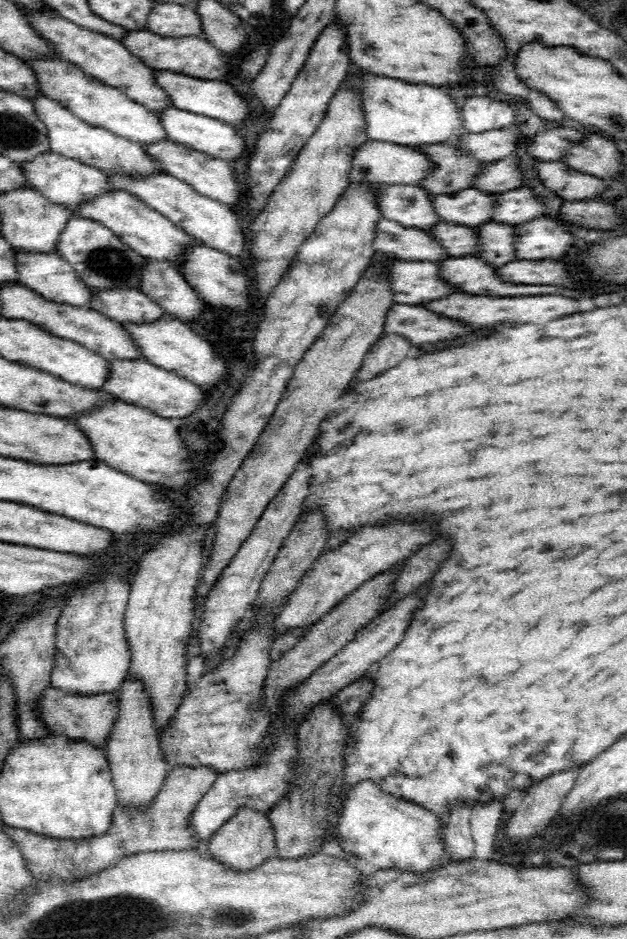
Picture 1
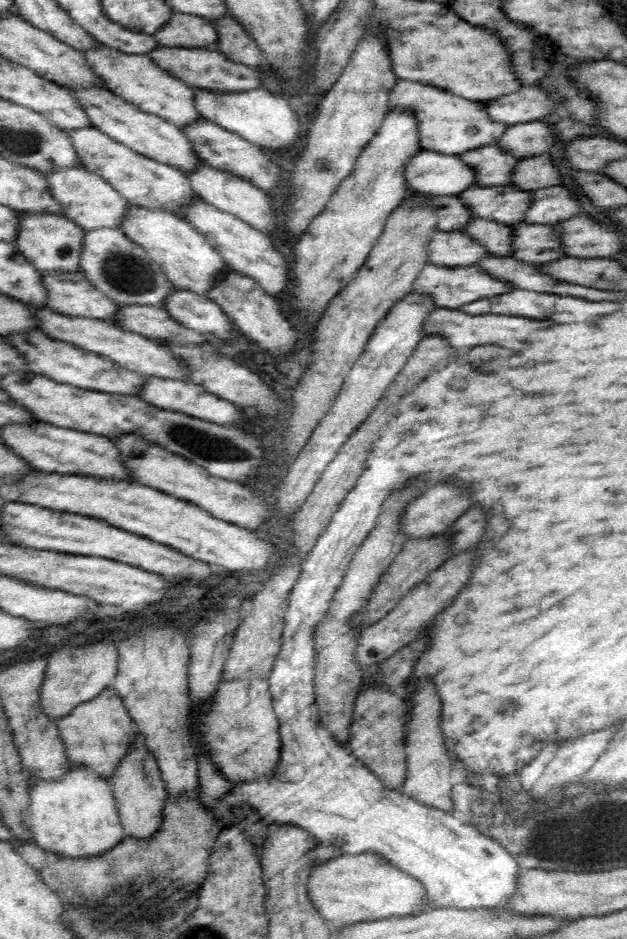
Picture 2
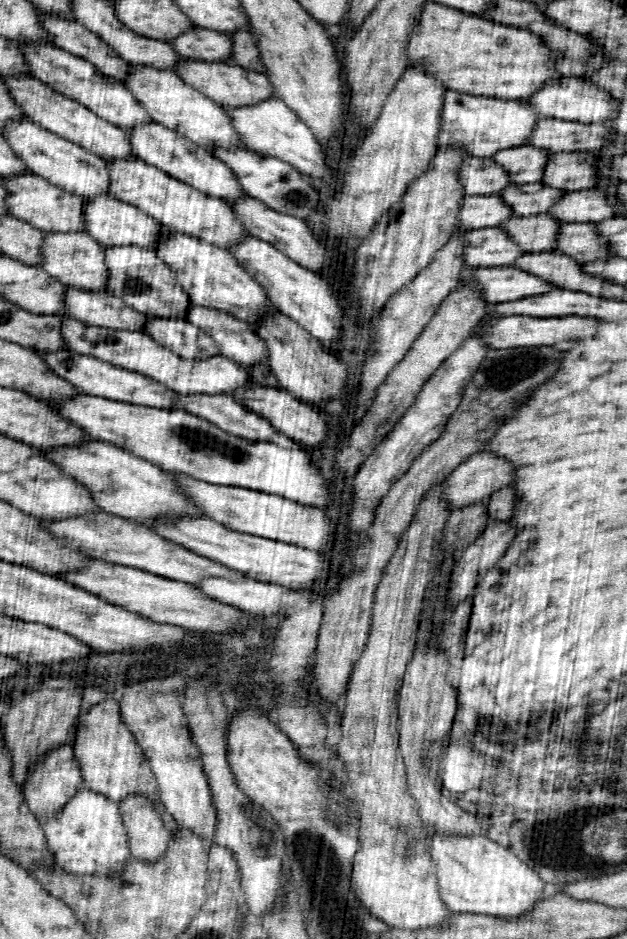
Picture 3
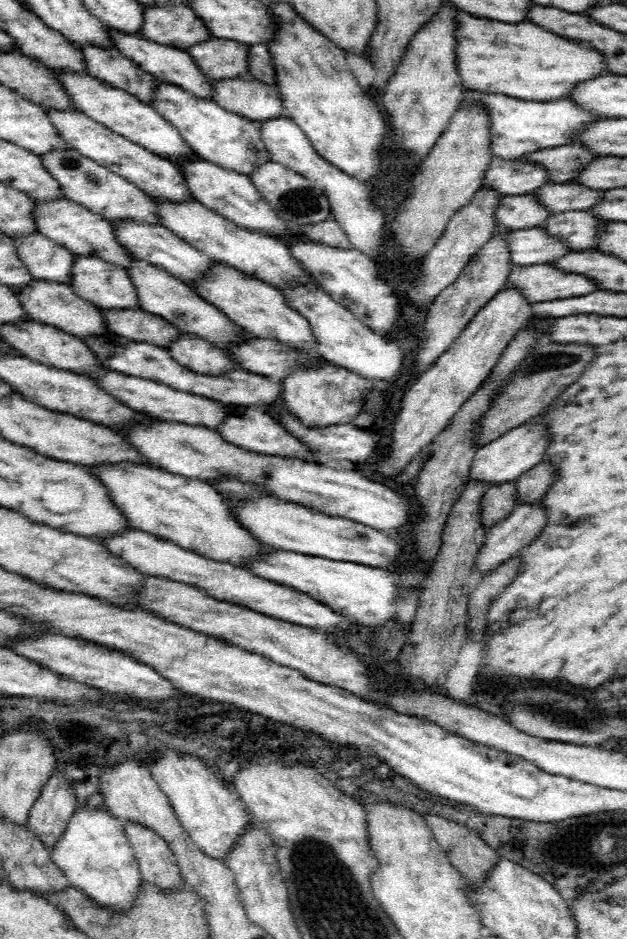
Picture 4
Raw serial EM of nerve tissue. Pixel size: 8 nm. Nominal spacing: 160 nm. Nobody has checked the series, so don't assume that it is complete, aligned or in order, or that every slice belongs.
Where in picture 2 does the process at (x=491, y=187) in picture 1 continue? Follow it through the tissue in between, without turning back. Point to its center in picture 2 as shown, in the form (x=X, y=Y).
(x=539, y=172)

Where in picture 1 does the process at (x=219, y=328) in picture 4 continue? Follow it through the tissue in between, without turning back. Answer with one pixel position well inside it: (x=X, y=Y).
(x=104, y=262)

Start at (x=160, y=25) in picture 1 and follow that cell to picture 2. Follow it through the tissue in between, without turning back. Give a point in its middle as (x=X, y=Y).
(x=183, y=31)

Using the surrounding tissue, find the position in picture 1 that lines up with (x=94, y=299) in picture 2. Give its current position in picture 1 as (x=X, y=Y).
(x=94, y=299)

